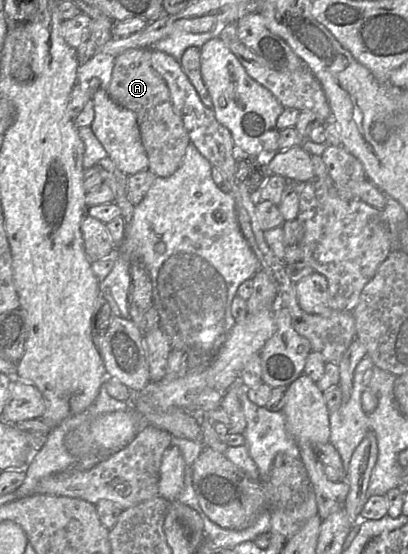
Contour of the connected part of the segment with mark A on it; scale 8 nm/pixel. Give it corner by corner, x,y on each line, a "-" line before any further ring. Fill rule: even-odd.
130,48
115,56
107,92
116,103
136,114
149,170
158,177
171,176
179,168
190,139
173,106
165,80
151,65
149,48

